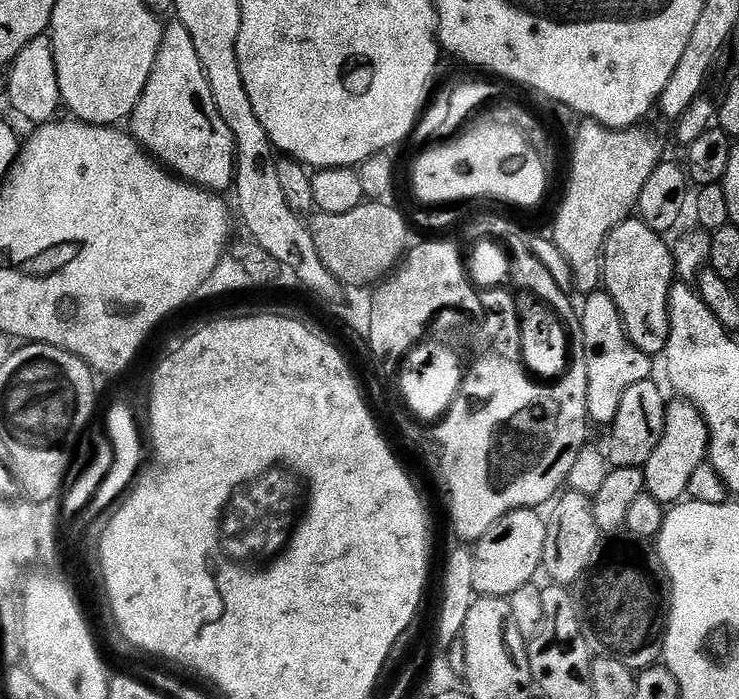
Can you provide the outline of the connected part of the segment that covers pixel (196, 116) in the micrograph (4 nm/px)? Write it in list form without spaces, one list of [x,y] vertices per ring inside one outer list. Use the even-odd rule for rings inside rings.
[[[172,22],[172,25],[169,23],[164,29],[162,46],[158,50],[150,82],[146,82],[146,90],[142,90],[142,98],[131,114],[131,124],[132,139],[153,161],[159,162],[179,179],[211,194],[224,194],[222,192],[227,188],[229,191],[233,187],[236,175],[236,140],[230,134],[230,126],[222,122],[218,106],[214,106],[214,94],[210,94],[210,82],[206,82],[198,50],[194,50],[194,42],[186,31],[186,26],[179,22]]]

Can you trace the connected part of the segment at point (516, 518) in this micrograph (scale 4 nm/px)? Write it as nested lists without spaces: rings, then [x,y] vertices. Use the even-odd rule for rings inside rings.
[[[520,508],[509,512],[499,520],[481,540],[475,541],[476,565],[470,568],[470,584],[477,588],[480,596],[502,596],[510,598],[522,586],[537,579],[536,571],[541,571],[546,546],[548,521],[539,511]]]

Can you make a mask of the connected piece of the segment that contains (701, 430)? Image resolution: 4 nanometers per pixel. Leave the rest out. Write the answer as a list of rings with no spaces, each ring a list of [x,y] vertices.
[[[687,402],[669,403],[664,414],[664,429],[654,454],[644,463],[644,487],[647,495],[662,506],[675,506],[685,499],[694,470],[708,458],[708,428],[695,407]]]

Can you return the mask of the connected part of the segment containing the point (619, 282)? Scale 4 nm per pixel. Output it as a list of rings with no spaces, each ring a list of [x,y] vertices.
[[[629,218],[610,234],[604,244],[602,288],[614,298],[630,342],[653,358],[663,353],[670,334],[668,299],[676,276],[673,249],[659,232],[650,230],[638,218]]]

